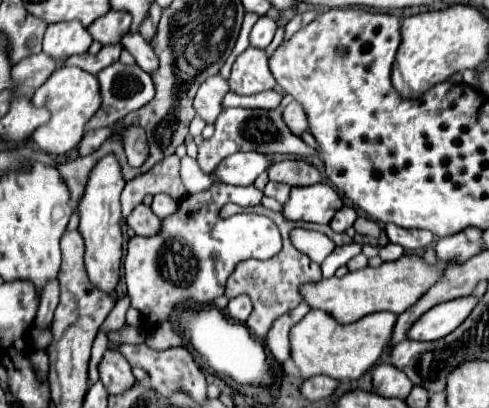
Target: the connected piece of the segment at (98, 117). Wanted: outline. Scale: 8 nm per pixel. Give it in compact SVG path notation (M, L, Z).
M114 62L112 66L108 66L106 70L102 70L98 74L98 82L100 82L100 90L102 90L102 106L100 106L98 114L94 114L94 118L90 118L90 122L86 124L86 130L106 128L110 124L116 124L126 114L138 110L140 106L150 102L150 98L154 98L154 82L152 82L150 74L146 74L140 66L126 66L122 62Z

